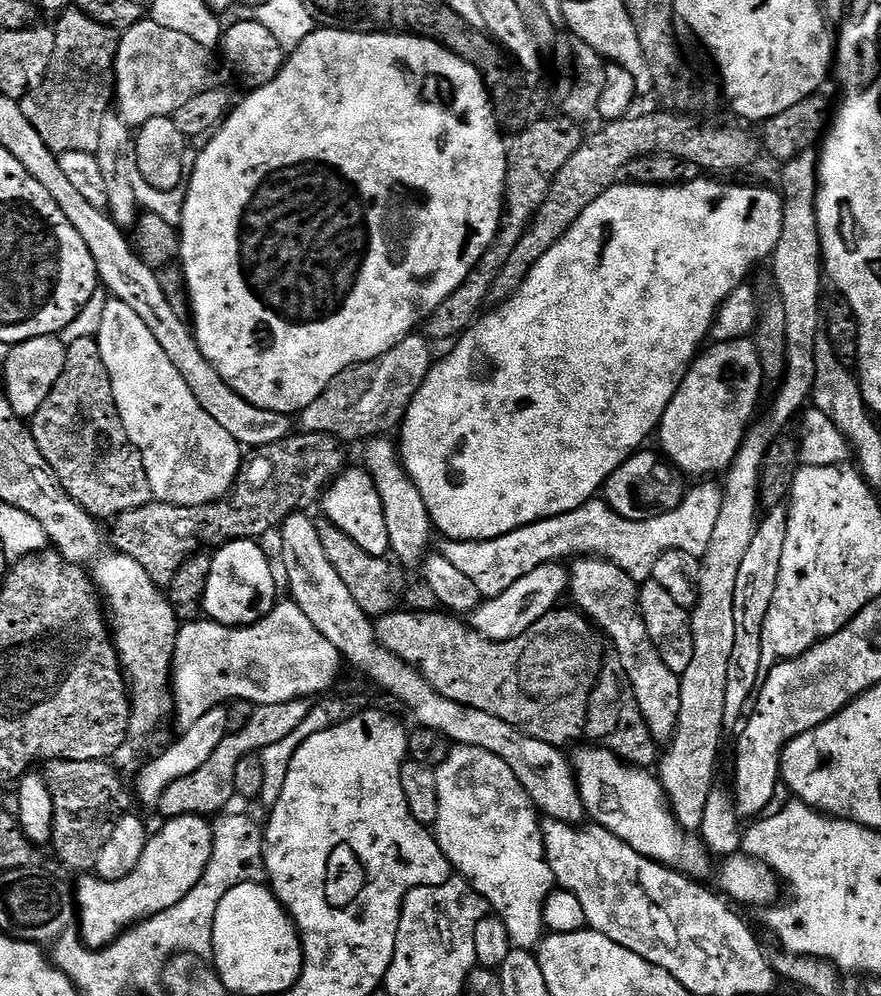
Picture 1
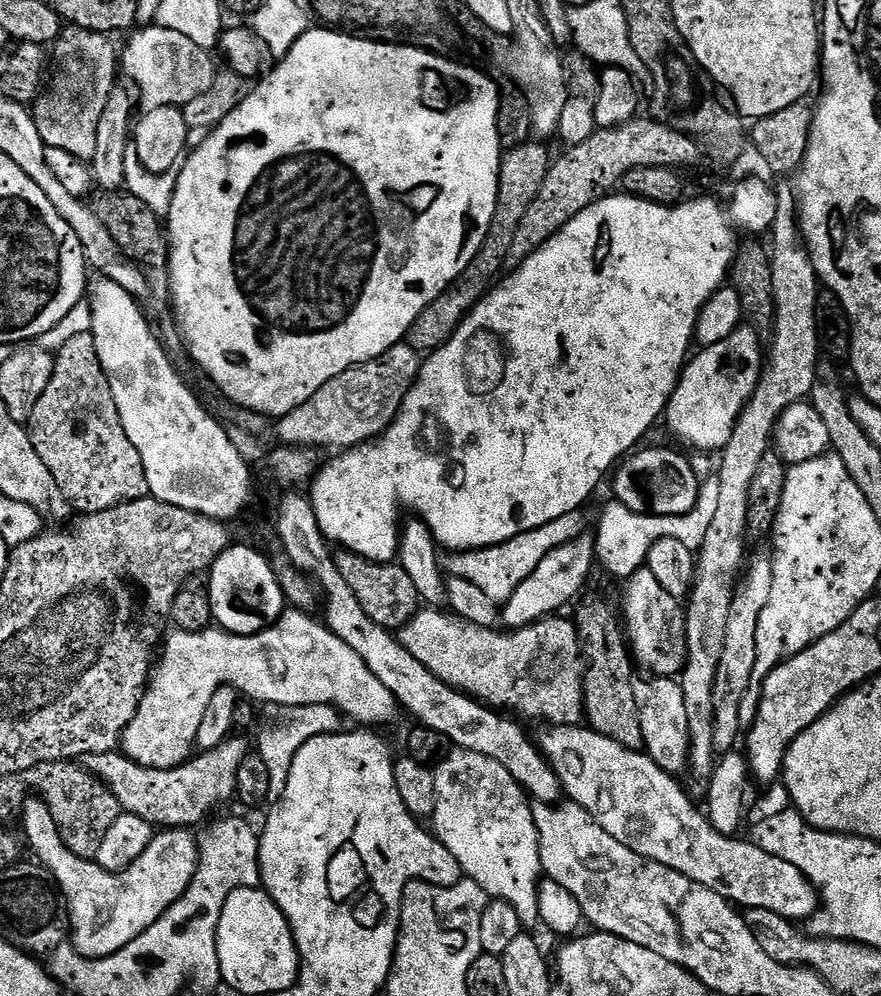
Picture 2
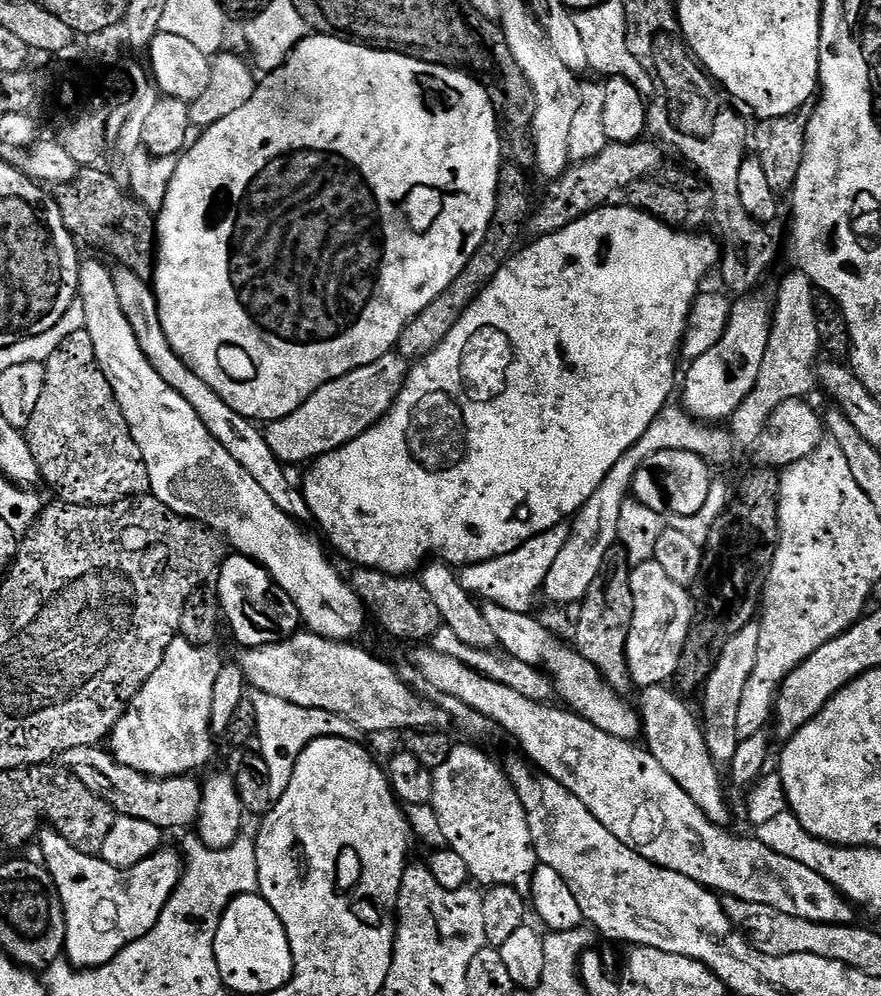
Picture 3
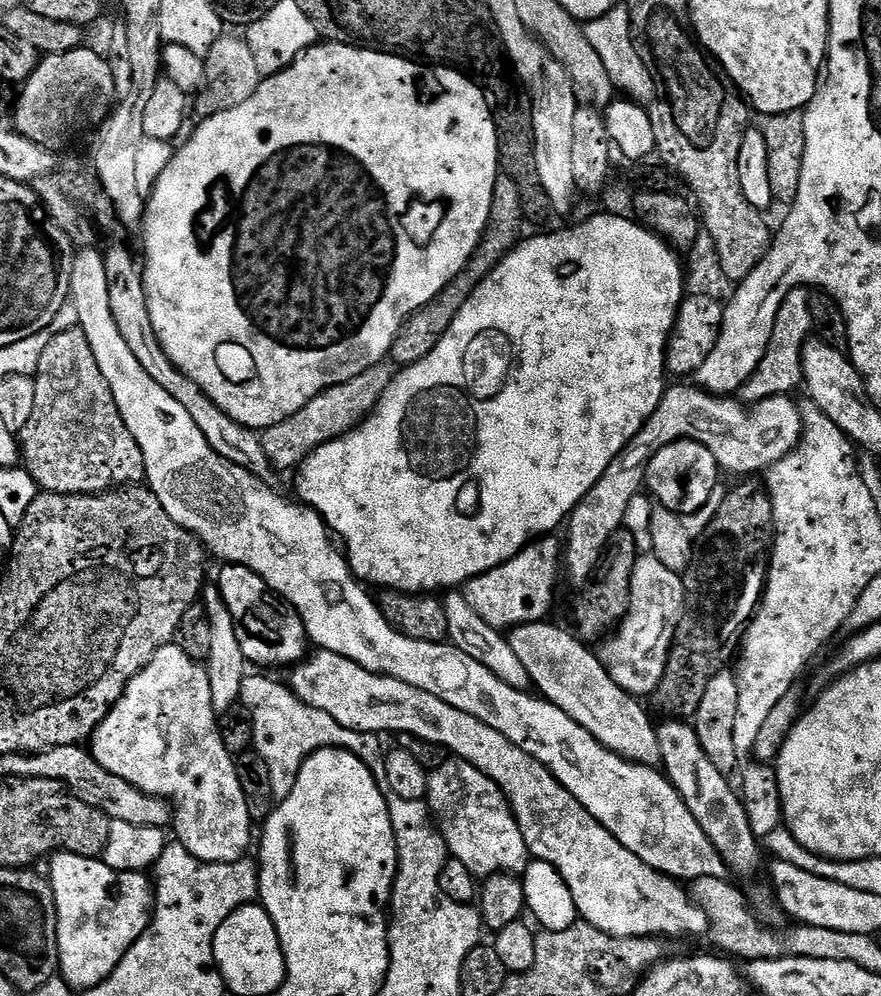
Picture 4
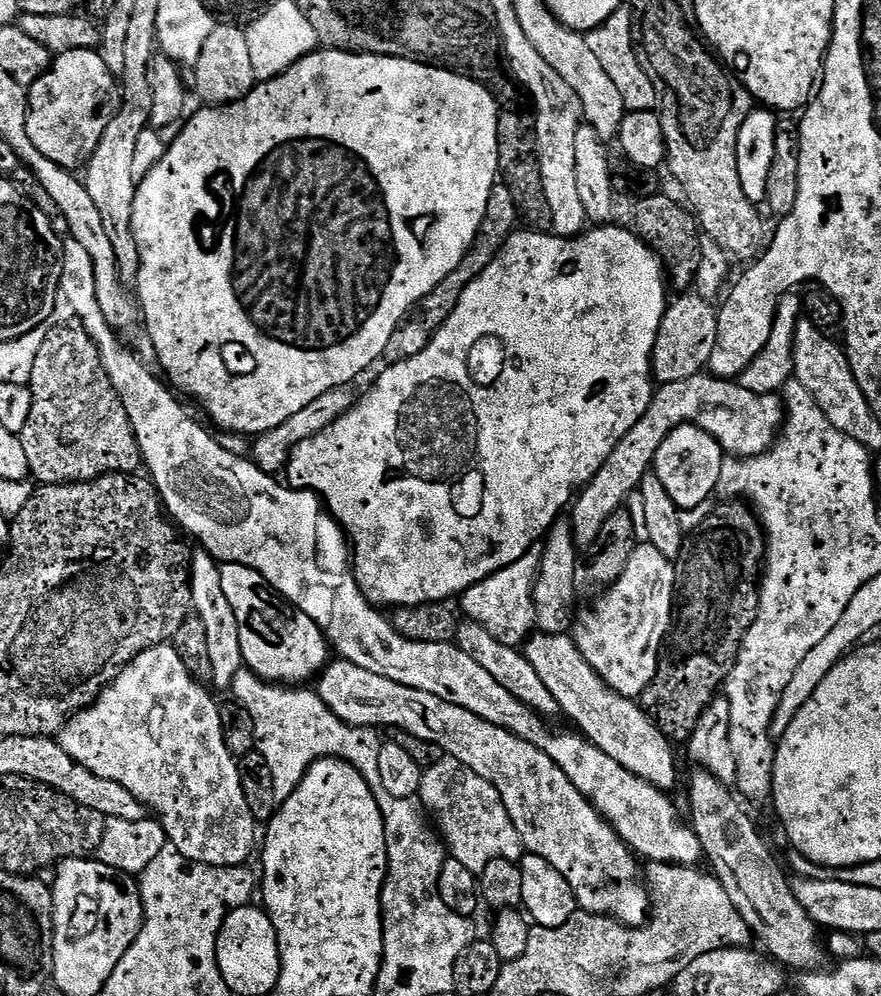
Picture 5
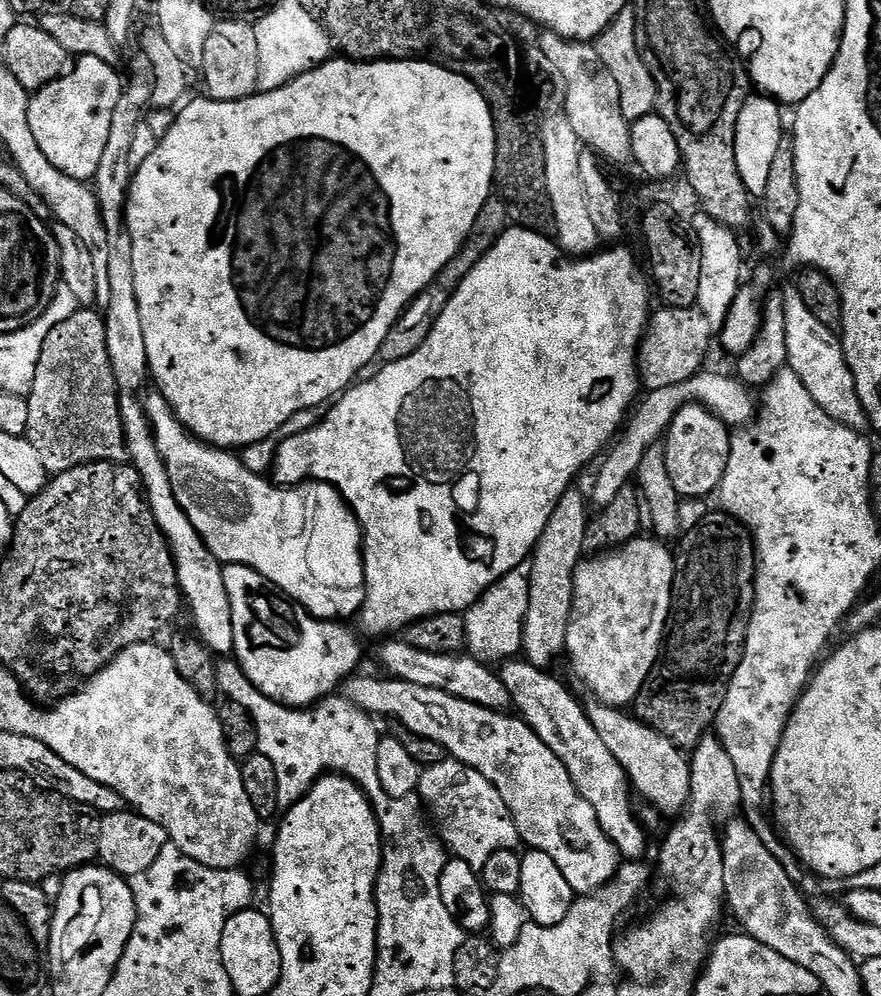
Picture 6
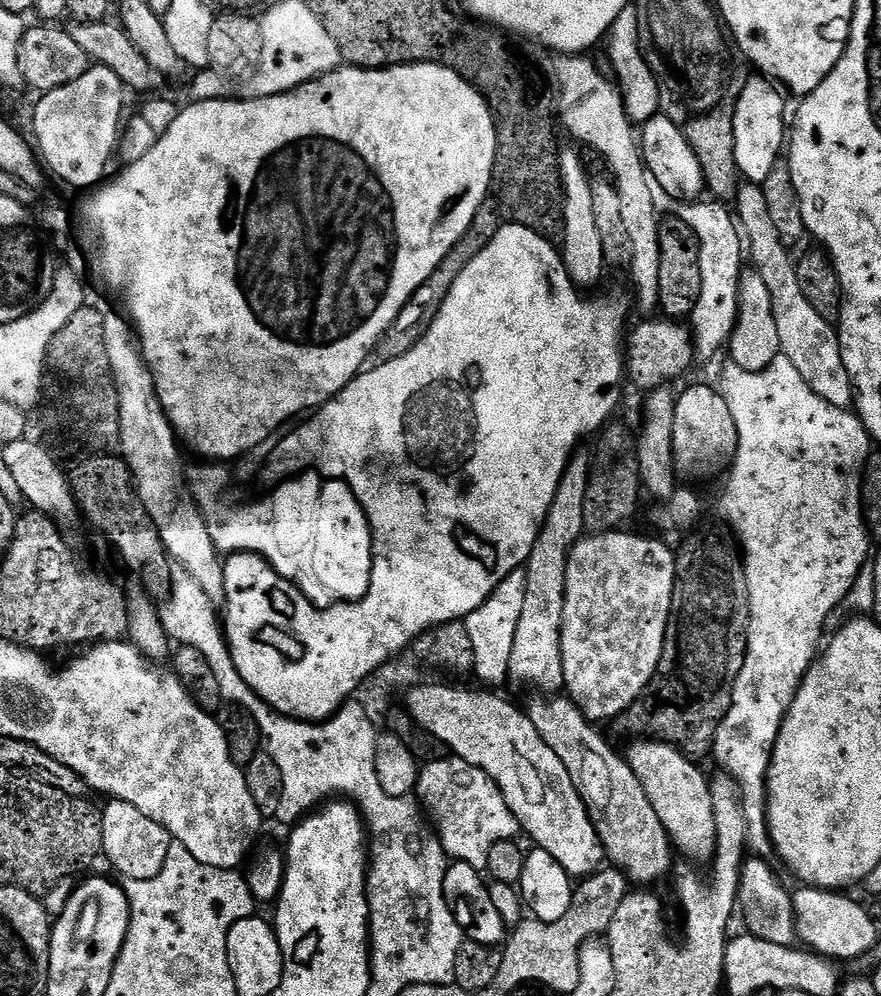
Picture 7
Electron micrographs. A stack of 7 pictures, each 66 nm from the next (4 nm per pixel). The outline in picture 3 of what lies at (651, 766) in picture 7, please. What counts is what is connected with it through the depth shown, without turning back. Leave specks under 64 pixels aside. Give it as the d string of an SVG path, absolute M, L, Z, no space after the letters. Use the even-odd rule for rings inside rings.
M485 603L482 608L486 623L494 630L496 643L507 655L516 660L526 662L545 673L557 697L561 696L563 703L582 718L586 718L598 730L606 730L614 738L635 741L641 735L642 725L640 714L624 701L625 697L611 688L604 675L594 665L576 651L571 643L563 644L550 629L535 620L535 615L527 612L506 610L497 604Z

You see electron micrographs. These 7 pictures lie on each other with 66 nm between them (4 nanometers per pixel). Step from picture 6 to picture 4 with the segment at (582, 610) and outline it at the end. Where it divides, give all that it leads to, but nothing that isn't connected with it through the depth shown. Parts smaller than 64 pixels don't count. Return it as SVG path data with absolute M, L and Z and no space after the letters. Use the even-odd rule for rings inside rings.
M641 555L630 578L628 613L615 631L603 641L604 649L599 649L598 652L610 678L614 678L614 682L618 682L622 690L626 690L631 696L645 698L644 696L651 692L653 695L659 689L670 655L667 647L660 648L660 643L663 642L664 635L666 640L670 625L679 621L685 608L686 597L681 573L666 570L666 566L662 566L656 556Z

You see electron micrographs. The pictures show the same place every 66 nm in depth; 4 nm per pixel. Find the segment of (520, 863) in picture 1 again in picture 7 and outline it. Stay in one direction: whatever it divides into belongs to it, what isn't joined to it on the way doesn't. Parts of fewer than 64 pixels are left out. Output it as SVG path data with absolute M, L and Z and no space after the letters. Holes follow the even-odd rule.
M449 755L424 764L416 780L415 795L445 852L453 861L468 864L471 868L487 869L490 849L503 840L516 840L521 831L499 786L485 772L458 756Z

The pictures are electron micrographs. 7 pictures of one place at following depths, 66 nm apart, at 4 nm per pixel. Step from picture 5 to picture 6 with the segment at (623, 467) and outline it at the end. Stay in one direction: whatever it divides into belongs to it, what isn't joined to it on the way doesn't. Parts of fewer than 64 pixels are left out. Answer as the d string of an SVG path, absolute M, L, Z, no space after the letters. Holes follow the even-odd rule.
M702 370L697 376L686 382L678 382L678 386L666 386L662 390L648 392L645 400L643 397L635 405L634 411L627 417L622 431L615 437L614 443L603 453L602 459L599 461L601 464L600 469L596 472L596 481L592 484L592 496L590 492L591 503L597 509L614 502L614 498L621 490L633 483L638 466L642 466L642 458L646 455L646 450L657 447L663 441L678 410L682 410L685 404L701 404L703 408L713 412L723 424L729 426L735 426L735 424L740 424L736 426L748 426L753 423L758 412L758 404L748 385L740 383L739 379L733 378L731 375L728 377L723 376L720 372L708 371Z

